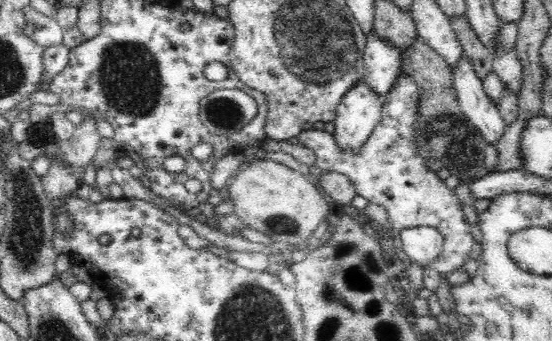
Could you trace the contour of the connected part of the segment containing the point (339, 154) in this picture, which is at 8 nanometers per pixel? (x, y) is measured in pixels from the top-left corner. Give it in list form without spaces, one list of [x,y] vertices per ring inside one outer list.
[[[401,69],[397,81],[393,83],[393,89],[385,97],[379,123],[357,151],[341,151],[334,133],[324,129],[303,130],[297,137],[298,143],[315,152],[316,165],[323,171],[345,175],[361,198],[386,208],[389,216],[387,228],[401,231],[428,226],[439,230],[444,238],[444,255],[428,267],[445,275],[464,265],[476,242],[469,232],[470,225],[462,209],[464,205],[445,181],[439,179],[435,171],[427,166],[427,159],[419,155],[414,143],[419,108],[420,85]]]

